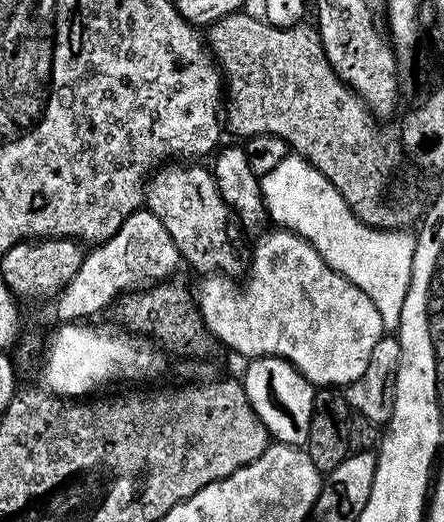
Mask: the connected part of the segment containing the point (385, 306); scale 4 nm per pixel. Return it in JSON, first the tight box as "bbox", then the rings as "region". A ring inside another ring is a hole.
{"bbox":[259,153,415,328],"region":[[[291,153],[281,161],[275,169],[265,173],[259,180],[259,194],[263,197],[263,205],[267,208],[267,219],[276,228],[292,231],[300,235],[308,245],[317,249],[320,257],[333,270],[341,273],[350,283],[355,285],[369,301],[377,307],[384,328],[398,328],[401,321],[401,309],[405,305],[407,290],[411,284],[411,274],[415,264],[415,235],[410,230],[381,231],[377,227],[368,227],[362,223],[349,209],[349,205],[337,193],[337,189],[313,165],[309,165],[298,155]]]}

